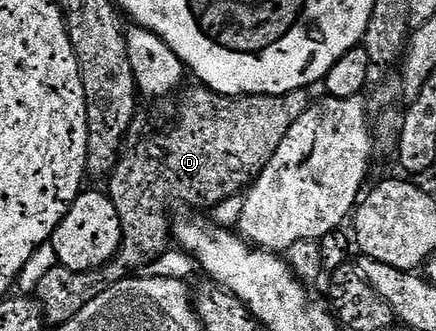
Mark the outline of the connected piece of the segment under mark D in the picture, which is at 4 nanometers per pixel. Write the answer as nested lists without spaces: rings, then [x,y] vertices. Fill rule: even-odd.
[[[202,84],[194,85],[188,85],[178,95],[175,123],[168,130],[154,130],[149,123],[139,120],[131,123],[123,139],[119,162],[109,175],[109,197],[123,219],[123,244],[111,263],[127,266],[127,271],[132,275],[139,270],[139,266],[153,261],[166,248],[163,221],[167,218],[167,206],[213,208],[226,198],[234,198],[246,191],[259,177],[259,173],[267,168],[269,160],[273,160],[277,148],[281,148],[285,132],[293,128],[295,121],[309,109],[313,101],[307,90],[294,90],[288,94],[218,94]]]

